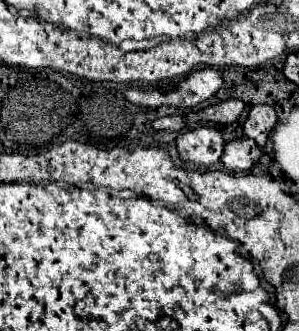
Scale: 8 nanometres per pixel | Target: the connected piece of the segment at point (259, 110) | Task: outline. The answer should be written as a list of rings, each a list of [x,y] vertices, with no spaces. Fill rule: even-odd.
[[[254,105],[248,113],[248,119],[244,123],[244,135],[254,139],[258,147],[264,147],[266,141],[268,141],[268,135],[270,131],[274,129],[278,121],[278,115],[274,111],[274,107],[270,105]]]

